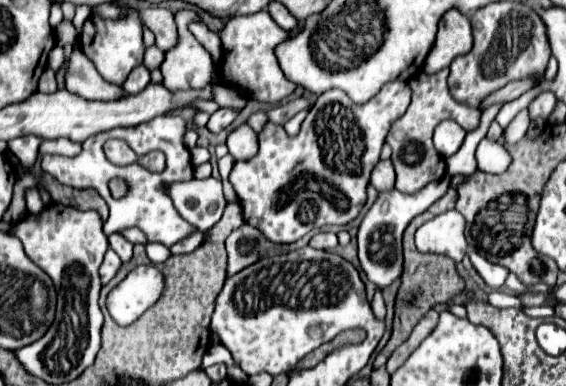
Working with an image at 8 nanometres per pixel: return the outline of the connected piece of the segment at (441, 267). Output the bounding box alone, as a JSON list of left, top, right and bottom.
[374,188,464,368]

